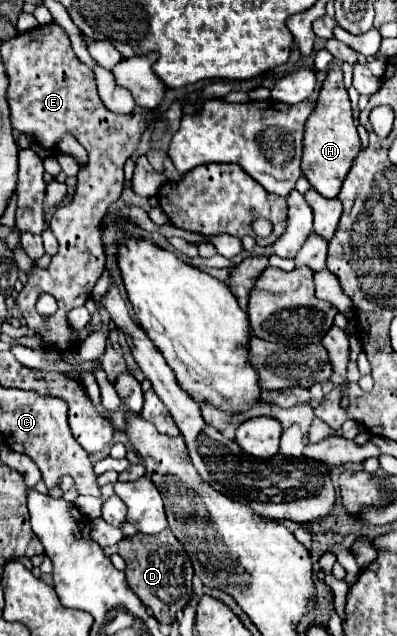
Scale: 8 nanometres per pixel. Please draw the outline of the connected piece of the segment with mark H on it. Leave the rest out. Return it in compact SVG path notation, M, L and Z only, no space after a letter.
M332 63L328 75L322 83L316 107L306 121L304 131L304 153L302 153L302 173L310 181L310 185L324 197L338 197L342 181L352 167L354 157L360 151L360 137L352 119L350 99L346 87L342 83L340 65Z

